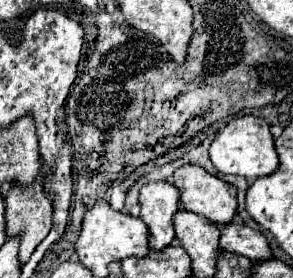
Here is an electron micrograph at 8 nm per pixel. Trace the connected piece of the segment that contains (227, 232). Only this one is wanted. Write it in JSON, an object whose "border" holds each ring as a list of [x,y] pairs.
{"border":[[[235,222],[219,226],[219,230],[221,230],[221,238],[219,238],[219,248],[221,250],[247,256],[249,260],[267,260],[267,258],[271,258],[267,238],[261,232],[251,230],[245,224],[239,226]]]}

